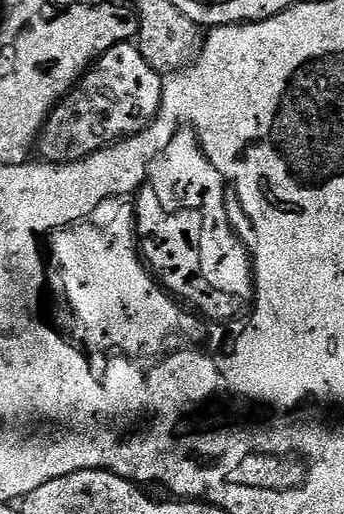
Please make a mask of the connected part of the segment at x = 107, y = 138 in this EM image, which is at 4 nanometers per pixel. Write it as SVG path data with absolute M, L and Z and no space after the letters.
M126 43L111 47L111 51L107 51L98 61L90 65L84 77L62 97L61 102L49 114L49 118L45 120L45 126L41 129L39 153L45 156L42 158L46 162L66 165L72 161L81 161L95 151L122 141L124 137L133 137L136 133L142 133L157 117L161 106L162 88L162 74L156 73L151 63L143 59L136 44Z

